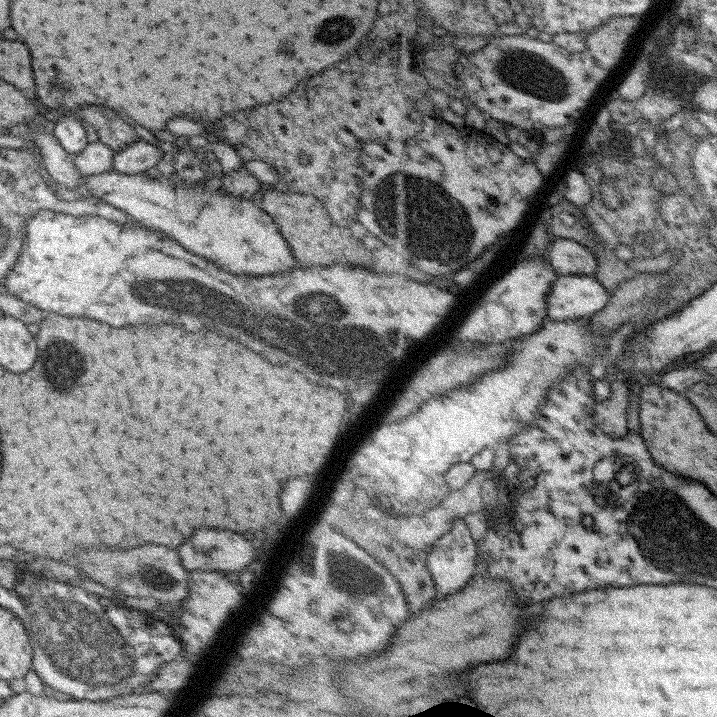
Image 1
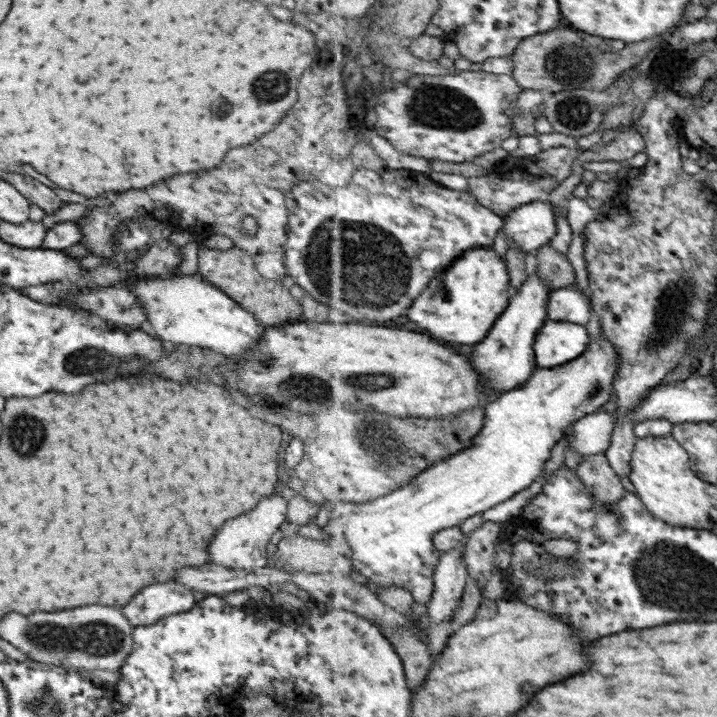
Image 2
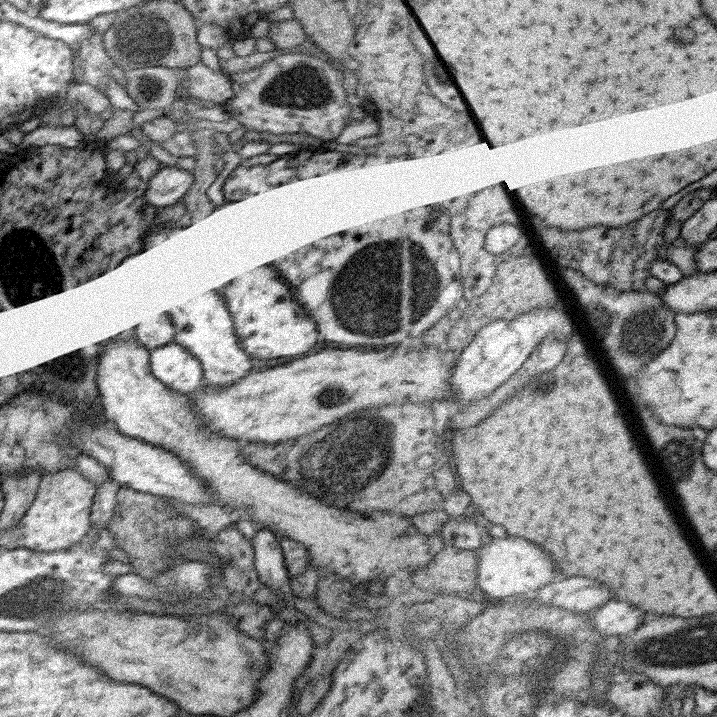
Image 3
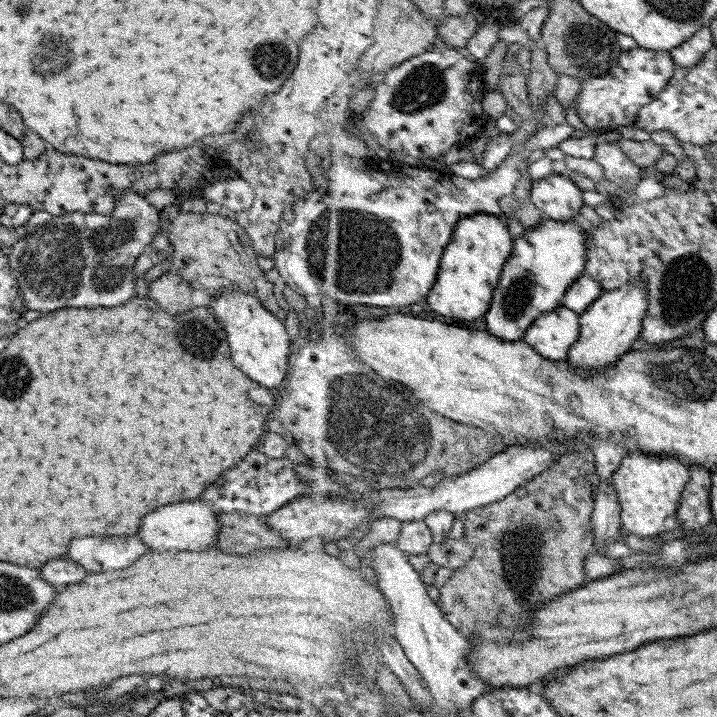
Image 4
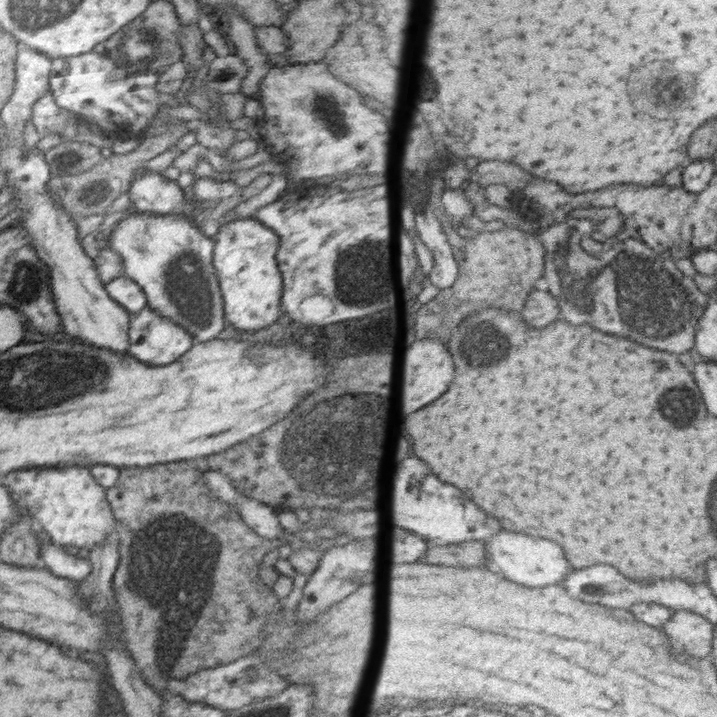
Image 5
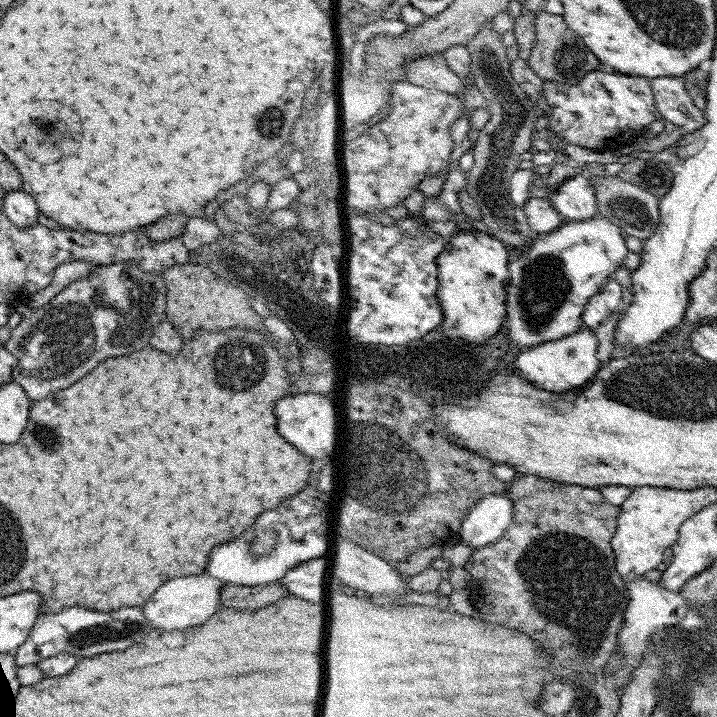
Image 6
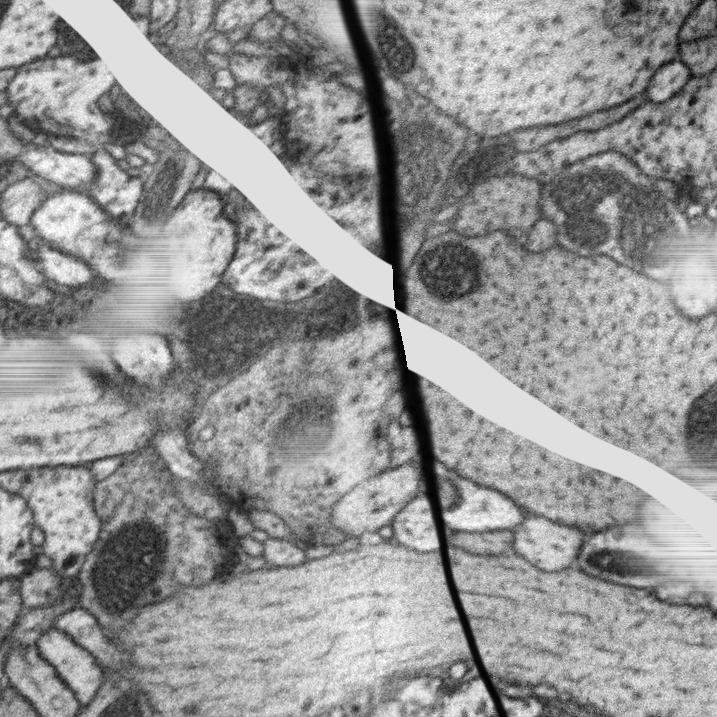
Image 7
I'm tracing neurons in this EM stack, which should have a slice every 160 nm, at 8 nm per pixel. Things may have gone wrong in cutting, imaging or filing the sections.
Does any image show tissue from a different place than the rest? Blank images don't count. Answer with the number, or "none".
none

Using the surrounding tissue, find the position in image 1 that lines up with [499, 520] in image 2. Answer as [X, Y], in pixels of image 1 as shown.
[504, 465]

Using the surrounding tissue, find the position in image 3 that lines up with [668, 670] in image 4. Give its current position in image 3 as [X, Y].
[25, 679]

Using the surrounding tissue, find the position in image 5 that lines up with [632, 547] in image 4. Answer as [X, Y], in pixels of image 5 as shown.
[71, 551]

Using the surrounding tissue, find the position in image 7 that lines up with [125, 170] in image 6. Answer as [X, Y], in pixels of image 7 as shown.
[546, 72]

